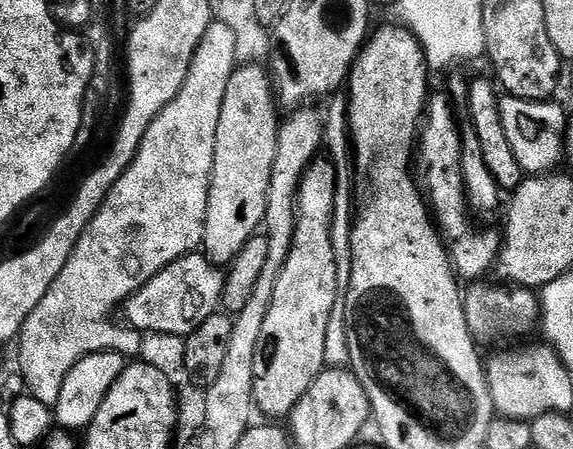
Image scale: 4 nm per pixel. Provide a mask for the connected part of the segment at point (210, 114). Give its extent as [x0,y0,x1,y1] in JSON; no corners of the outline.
[18,22,237,405]

